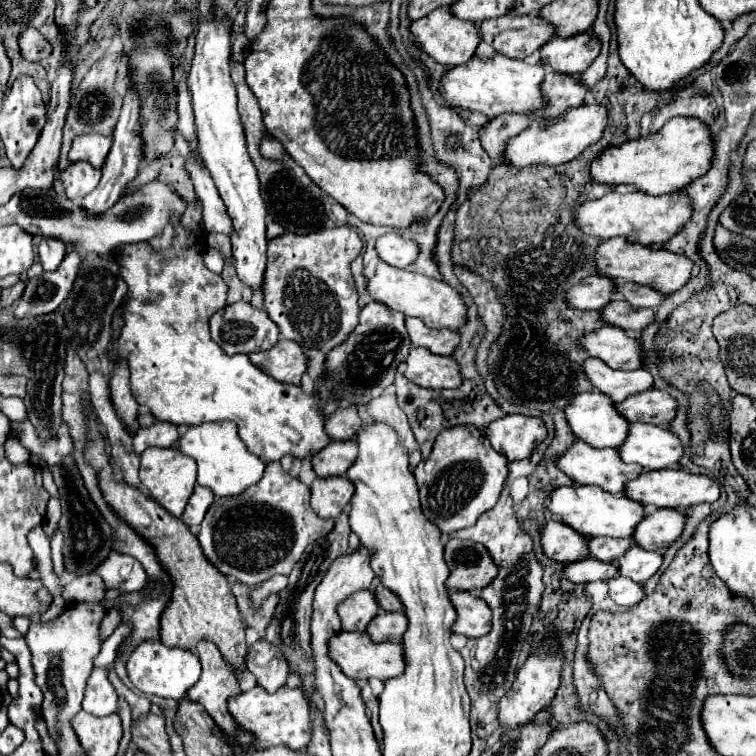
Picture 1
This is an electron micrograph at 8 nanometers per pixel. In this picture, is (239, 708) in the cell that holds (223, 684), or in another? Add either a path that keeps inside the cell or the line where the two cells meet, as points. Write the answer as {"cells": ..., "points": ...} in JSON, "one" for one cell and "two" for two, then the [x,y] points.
{"cells":"two","points":[[241,692],[239,695],[228,699],[228,711],[232,715],[236,727],[242,731],[249,732],[253,737],[250,744],[253,750]]}

